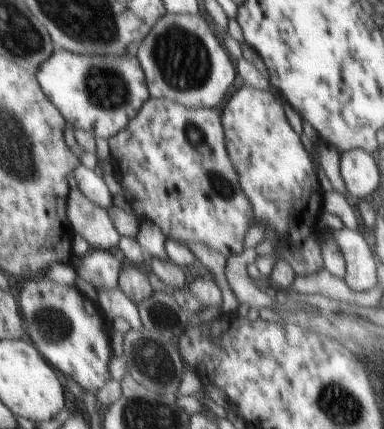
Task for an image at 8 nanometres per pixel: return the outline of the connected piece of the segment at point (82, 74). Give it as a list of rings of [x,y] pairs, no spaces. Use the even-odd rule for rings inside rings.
[[[59,48],[41,63],[35,74],[42,91],[65,116],[65,121],[94,138],[110,139],[118,135],[150,99],[144,71],[136,57],[92,57]]]

